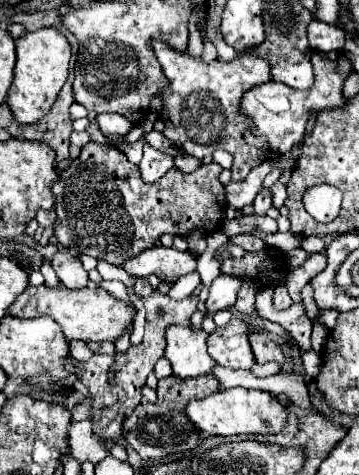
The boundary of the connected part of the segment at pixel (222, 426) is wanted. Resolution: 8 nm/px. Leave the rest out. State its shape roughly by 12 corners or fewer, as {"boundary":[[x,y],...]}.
{"boundary":[[229,388],[193,400],[207,436],[273,434],[285,406],[263,390]]}

